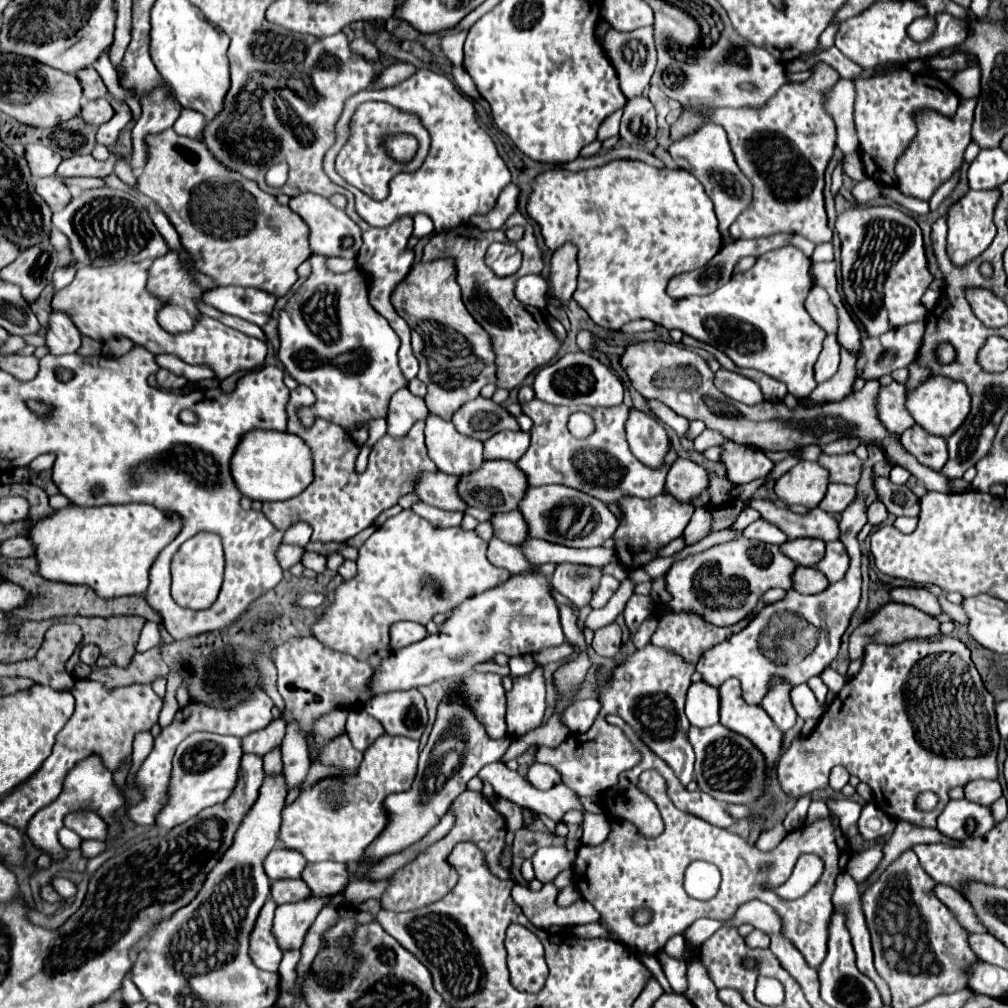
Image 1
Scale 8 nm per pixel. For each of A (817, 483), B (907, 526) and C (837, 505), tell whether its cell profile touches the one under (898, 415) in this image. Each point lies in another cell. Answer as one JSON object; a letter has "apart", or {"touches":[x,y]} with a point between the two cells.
{"A":"apart","B":"apart","C":"apart"}

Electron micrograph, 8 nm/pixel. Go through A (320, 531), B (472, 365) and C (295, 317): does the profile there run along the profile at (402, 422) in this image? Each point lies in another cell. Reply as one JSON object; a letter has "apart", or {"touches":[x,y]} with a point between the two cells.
{"A":{"touches":[407,431]},"B":{"touches":[426,406]},"C":{"touches":[390,398]}}

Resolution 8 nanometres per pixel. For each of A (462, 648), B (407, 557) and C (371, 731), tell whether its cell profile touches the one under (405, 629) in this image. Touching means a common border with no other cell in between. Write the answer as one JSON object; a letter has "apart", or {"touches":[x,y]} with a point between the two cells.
{"A":{"touches":[411,643]},"B":{"touches":[399,621]},"C":"apart"}

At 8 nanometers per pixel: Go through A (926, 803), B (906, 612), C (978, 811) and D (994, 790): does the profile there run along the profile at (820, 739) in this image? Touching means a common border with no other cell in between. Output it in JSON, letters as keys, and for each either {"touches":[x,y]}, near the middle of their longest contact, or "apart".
{"A":{"touches":[922,792]},"B":{"touches":[898,642]},"C":{"touches":[940,814]},"D":{"touches":[979,779]}}

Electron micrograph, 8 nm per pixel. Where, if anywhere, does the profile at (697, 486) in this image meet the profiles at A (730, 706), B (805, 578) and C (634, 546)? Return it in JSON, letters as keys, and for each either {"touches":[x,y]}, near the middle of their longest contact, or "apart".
{"A":"apart","B":"apart","C":{"touches":[676,500]}}

